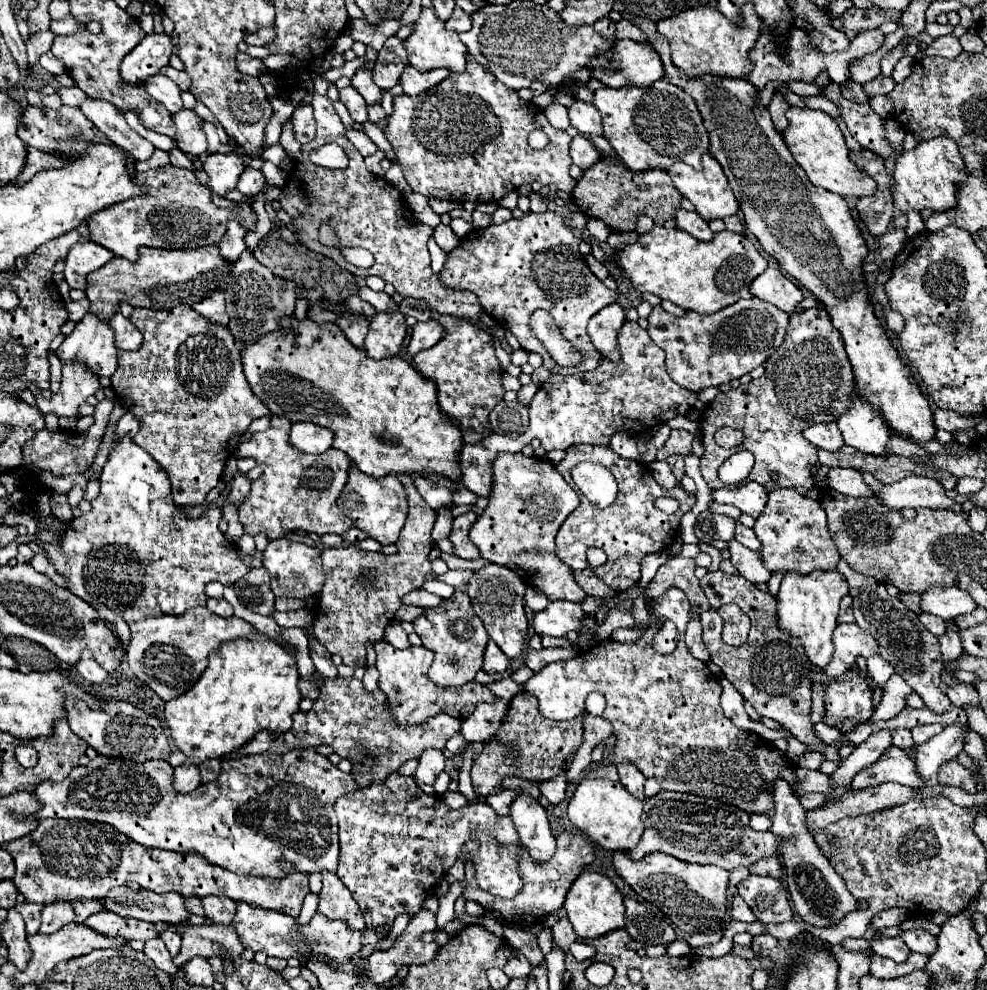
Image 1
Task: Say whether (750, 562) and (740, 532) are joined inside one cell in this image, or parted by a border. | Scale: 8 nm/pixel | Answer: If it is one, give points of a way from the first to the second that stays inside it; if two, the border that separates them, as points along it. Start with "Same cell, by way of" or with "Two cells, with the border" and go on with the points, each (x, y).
Two cells, with the border (735, 540), (737, 540), (741, 545), (744, 545), (747, 549), (759, 552)

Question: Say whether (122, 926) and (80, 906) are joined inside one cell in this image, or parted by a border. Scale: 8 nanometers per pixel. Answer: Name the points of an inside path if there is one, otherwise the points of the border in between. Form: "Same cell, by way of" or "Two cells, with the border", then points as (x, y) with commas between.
Two cells, with the border (82, 924), (82, 922), (85, 919), (91, 917), (91, 915), (102, 913), (106, 910)

